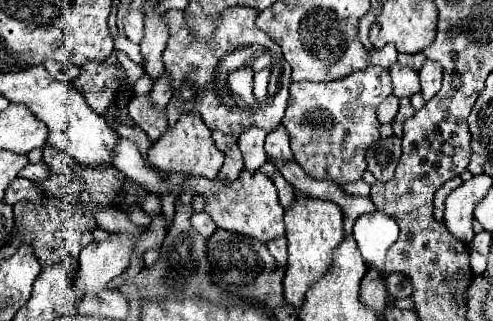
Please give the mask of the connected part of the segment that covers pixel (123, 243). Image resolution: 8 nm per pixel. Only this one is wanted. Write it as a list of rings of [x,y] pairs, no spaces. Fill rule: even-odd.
[[[114,233],[112,239],[90,243],[80,251],[78,271],[74,275],[76,295],[96,295],[108,287],[108,283],[122,275],[130,265],[130,253],[134,249],[130,235]]]

